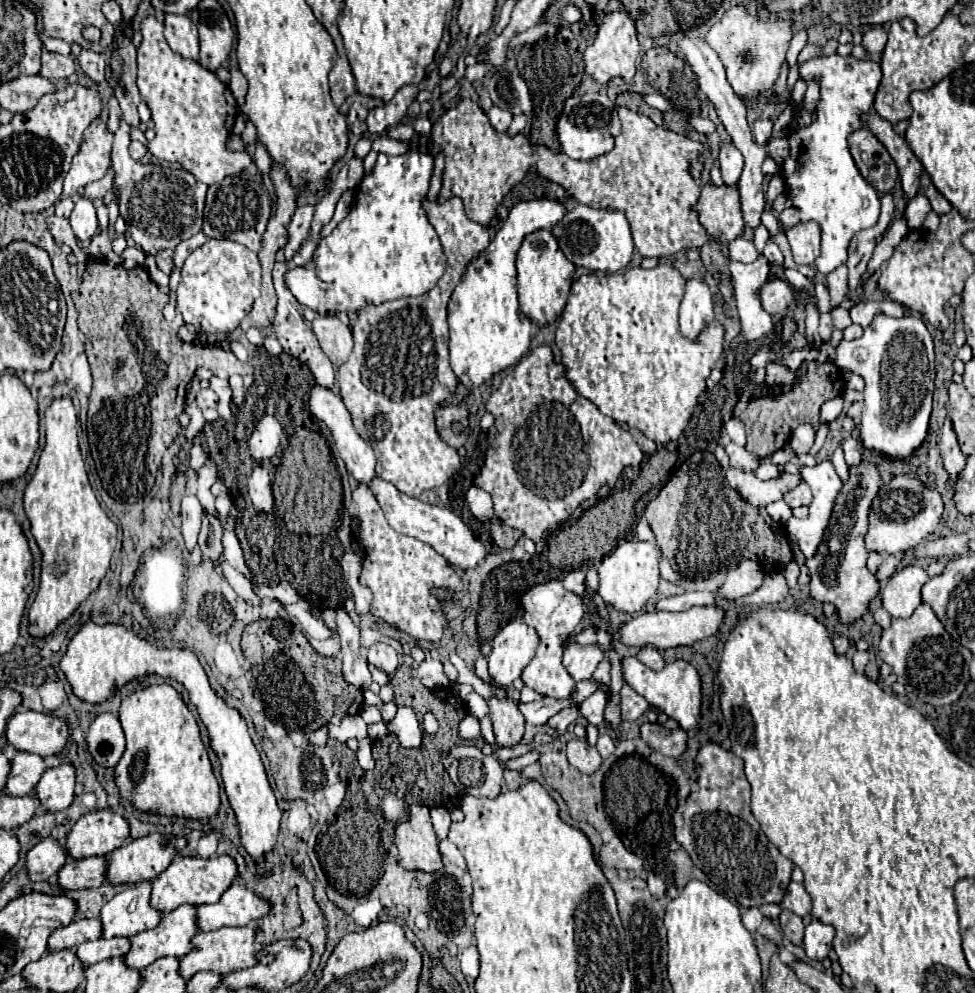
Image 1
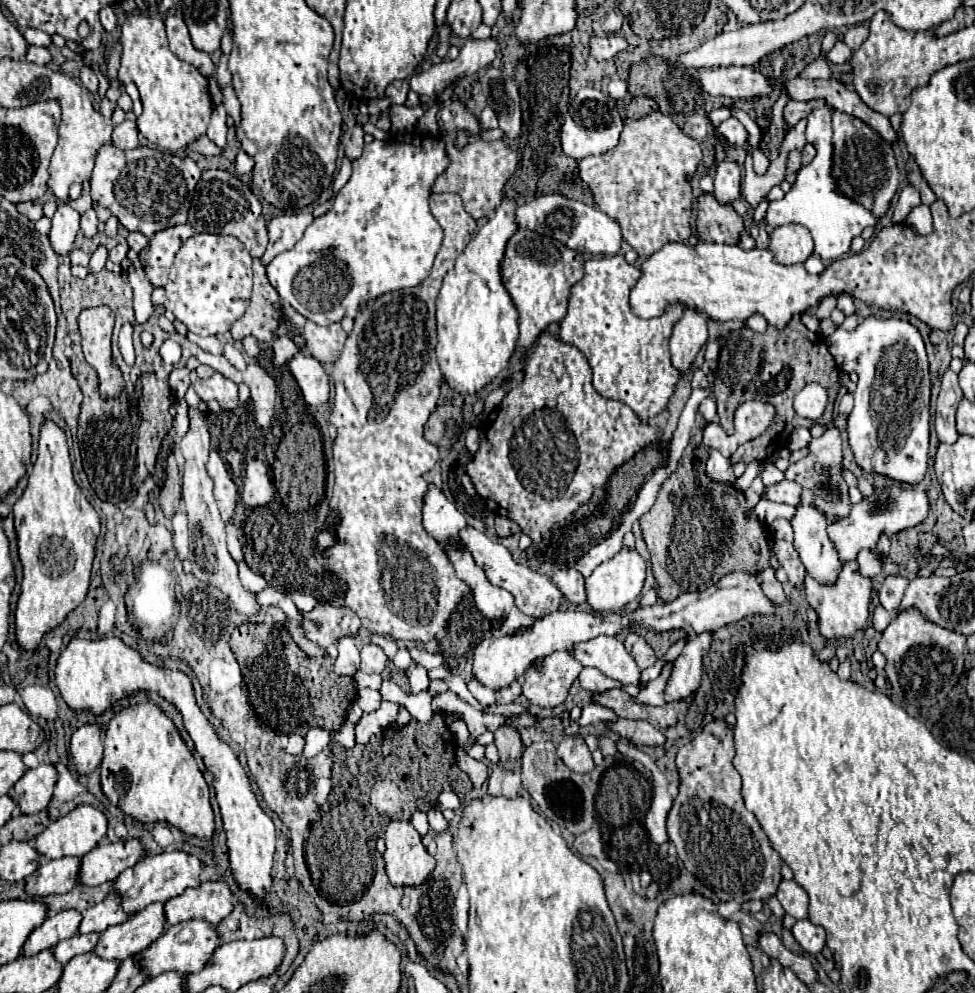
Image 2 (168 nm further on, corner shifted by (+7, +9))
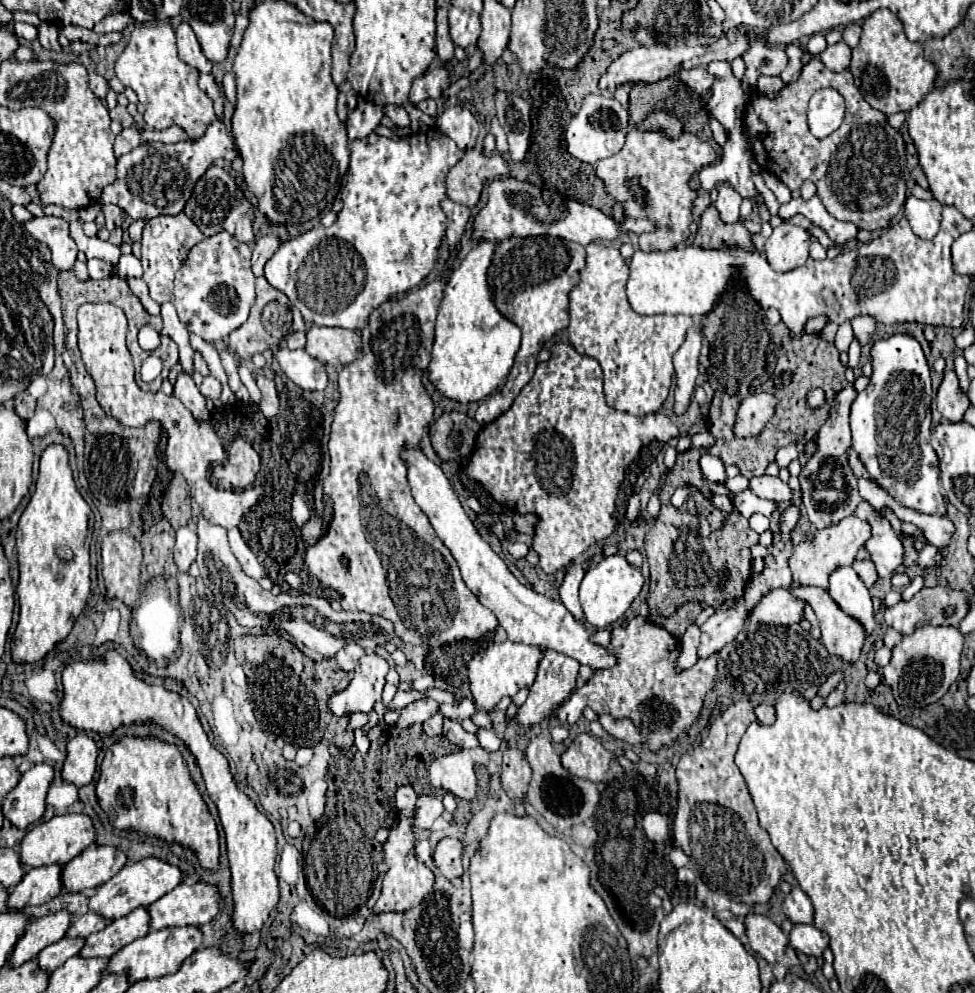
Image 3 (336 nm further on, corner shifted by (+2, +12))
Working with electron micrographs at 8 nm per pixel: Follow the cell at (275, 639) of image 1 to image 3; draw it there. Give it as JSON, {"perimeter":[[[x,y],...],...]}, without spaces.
{"perimeter":[[[242,636],[234,642],[234,652],[238,662],[242,662],[248,688],[254,698],[256,718],[278,738],[292,746],[316,746],[320,740],[330,740],[342,744],[348,750],[350,738],[346,732],[346,720],[338,720],[326,706],[326,700],[332,692],[342,690],[350,684],[352,674],[344,672],[336,660],[314,662],[304,656],[294,644],[276,636]]]}

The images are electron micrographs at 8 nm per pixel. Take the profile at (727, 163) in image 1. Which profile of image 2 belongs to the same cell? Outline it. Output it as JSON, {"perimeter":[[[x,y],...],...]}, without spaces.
{"perimeter":[[[725,157],[721,163],[717,163],[715,173],[715,199],[731,205],[739,197],[739,183],[741,183],[741,165],[729,157]]]}

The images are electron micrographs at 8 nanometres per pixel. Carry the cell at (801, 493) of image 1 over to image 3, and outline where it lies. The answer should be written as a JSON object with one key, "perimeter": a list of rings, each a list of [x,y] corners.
{"perimeter":[[[752,476],[750,480],[750,490],[758,496],[758,498],[766,498],[766,500],[774,500],[774,502],[790,502],[792,500],[792,488],[788,484],[784,484],[780,478],[772,478],[772,476]]]}

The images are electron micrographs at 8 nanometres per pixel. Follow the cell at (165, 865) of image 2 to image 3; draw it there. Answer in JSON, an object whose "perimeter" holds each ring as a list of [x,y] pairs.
{"perimeter":[[[144,858],[140,862],[126,864],[114,878],[100,884],[94,894],[88,898],[88,908],[106,920],[116,920],[126,916],[138,906],[148,906],[174,890],[182,882],[182,872],[176,866],[170,866],[158,858]]]}

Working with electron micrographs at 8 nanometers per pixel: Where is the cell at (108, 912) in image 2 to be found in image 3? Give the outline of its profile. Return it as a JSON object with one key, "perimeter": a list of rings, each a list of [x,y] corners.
{"perimeter":[[[88,912],[84,916],[80,916],[78,920],[74,918],[70,928],[66,930],[66,938],[88,938],[90,934],[98,932],[98,930],[104,930],[108,926],[108,920],[100,918],[98,914],[94,912]]]}

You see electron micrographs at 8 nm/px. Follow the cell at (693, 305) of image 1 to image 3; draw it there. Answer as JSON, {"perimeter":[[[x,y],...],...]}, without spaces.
{"perimeter":[[[692,328],[686,336],[682,348],[674,354],[674,368],[676,368],[676,388],[674,390],[674,414],[682,416],[694,394],[696,376],[698,376],[698,356],[702,348],[702,334],[698,328]]]}

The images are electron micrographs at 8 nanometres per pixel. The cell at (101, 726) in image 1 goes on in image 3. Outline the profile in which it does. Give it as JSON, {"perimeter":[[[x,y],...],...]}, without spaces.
{"perimeter":[[[78,732],[66,746],[66,762],[62,766],[62,778],[74,786],[86,786],[94,778],[98,750],[94,740],[86,732]]]}

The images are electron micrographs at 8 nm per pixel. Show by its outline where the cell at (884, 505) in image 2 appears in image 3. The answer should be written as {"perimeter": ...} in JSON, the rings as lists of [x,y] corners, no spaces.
{"perimeter":[[[848,516],[840,520],[836,526],[824,528],[816,532],[816,538],[812,542],[800,542],[794,544],[794,554],[790,558],[790,568],[794,574],[794,580],[800,586],[818,586],[828,590],[828,576],[840,566],[850,566],[856,558],[856,552],[864,546],[864,542],[870,538],[870,524],[856,518]]]}

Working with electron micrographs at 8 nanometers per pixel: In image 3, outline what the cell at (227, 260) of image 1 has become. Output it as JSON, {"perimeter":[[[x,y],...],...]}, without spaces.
{"perimeter":[[[228,232],[214,234],[190,250],[184,266],[176,272],[170,300],[188,332],[194,332],[206,342],[216,342],[226,338],[232,330],[240,328],[248,320],[248,312],[256,296],[250,254],[248,244],[238,242]]]}

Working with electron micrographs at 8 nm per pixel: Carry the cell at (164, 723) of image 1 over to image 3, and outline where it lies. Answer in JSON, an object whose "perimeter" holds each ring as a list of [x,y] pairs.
{"perimeter":[[[122,738],[106,750],[100,770],[96,798],[116,830],[134,830],[144,836],[178,842],[194,850],[202,868],[210,872],[218,870],[220,852],[216,822],[176,746],[158,738]]]}

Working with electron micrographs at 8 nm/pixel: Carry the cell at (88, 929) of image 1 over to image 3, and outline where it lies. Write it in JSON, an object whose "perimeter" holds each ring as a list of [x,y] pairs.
{"perimeter":[[[66,910],[32,920],[26,926],[24,934],[18,938],[18,944],[10,954],[10,964],[12,966],[24,964],[26,960],[36,958],[40,950],[44,950],[46,946],[62,940],[70,922],[72,922],[72,916]]]}

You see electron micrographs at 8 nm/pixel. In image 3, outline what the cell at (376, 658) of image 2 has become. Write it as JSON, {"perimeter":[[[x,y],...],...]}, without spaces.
{"perimeter":[[[364,654],[354,670],[352,682],[328,696],[328,708],[336,718],[352,716],[356,712],[372,712],[374,704],[382,700],[382,688],[388,674],[388,662],[378,654]]]}

